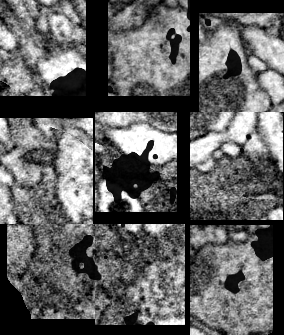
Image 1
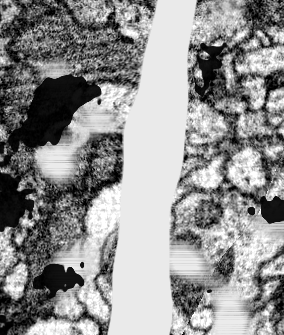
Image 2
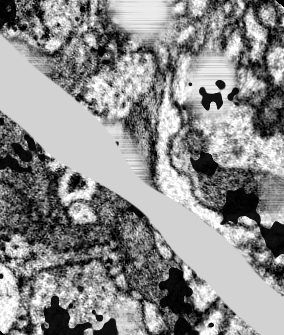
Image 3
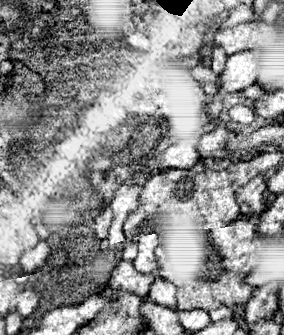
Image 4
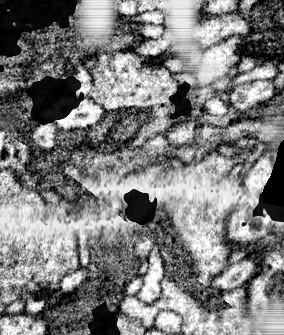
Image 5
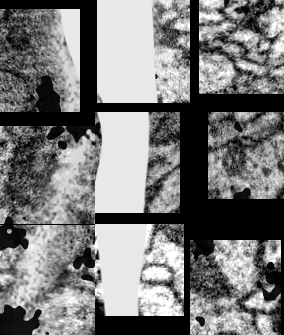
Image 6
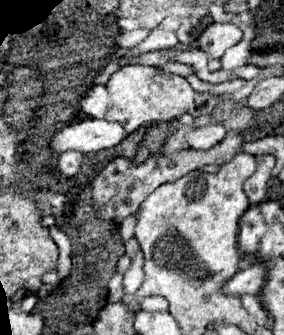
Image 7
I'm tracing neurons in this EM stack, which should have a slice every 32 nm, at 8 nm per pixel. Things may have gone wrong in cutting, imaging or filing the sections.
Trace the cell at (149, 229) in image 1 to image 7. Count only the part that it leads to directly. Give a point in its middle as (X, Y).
(68, 164)

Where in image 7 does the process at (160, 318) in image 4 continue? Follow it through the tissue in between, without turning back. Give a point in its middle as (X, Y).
(158, 327)

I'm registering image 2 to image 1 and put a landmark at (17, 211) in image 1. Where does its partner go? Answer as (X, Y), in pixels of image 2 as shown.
(137, 42)

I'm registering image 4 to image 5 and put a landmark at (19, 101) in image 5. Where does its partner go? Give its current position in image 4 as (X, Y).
(26, 133)

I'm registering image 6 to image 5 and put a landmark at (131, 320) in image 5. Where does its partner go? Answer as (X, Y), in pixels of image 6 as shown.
(80, 294)

